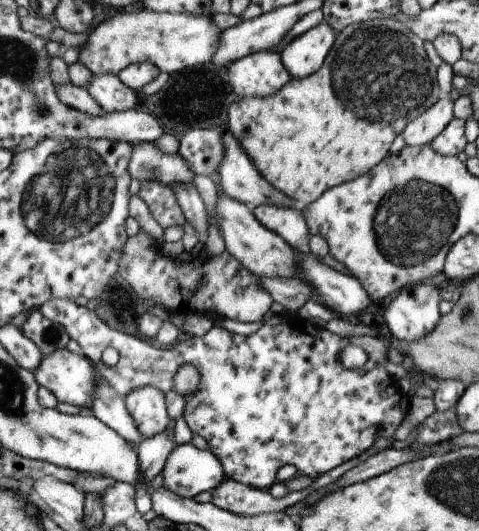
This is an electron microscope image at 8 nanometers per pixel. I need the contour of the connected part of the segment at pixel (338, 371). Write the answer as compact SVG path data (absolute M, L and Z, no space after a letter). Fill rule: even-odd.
M69 298L48 299L37 309L41 312L43 317L50 319L52 322L57 322L65 328L69 339L71 338L73 341L78 343L81 355L85 356L92 363L95 369L99 370L99 373L110 385L110 388L122 398L130 391L143 386L151 386L165 393L167 390L173 389L172 379L173 374L177 371L177 368L184 363L190 363L193 365L193 367L199 371L199 383L196 390L191 395L185 397L185 409L183 410L182 418L192 434L195 433L195 435L199 435L201 439L206 441L209 446L209 451L220 461L225 477L234 479L236 482L257 489L267 490L273 483L277 482L274 478L275 472L282 465L293 465L297 472L314 479L322 473L325 473L325 471L333 469L333 467L341 465L341 463L347 461L348 459L365 452L369 447L373 446L373 443L375 443L377 439L381 439L381 437L385 437L386 439L393 437L394 431L403 421L403 418L408 413L408 407L411 404L411 398L405 391L404 383L400 381L395 382L383 366L388 349L385 345L383 345L381 340L370 336L353 336L352 338L347 339L340 338L338 335L333 335L327 328L321 328L320 326L313 324L311 318L300 318L294 312L283 311L283 313L279 314L268 314L265 317L264 324L261 328L247 336L229 332L224 328L221 328L219 323L216 321L215 325L204 336L198 338L190 336L189 339L183 339L183 341L177 342L172 347L167 347L166 349L155 349L155 347L149 343L146 343L145 340L137 334L133 333L133 335L127 335L127 333L123 333L113 327L109 327L105 322L102 322L92 310L88 310L85 306L75 304L73 300L70 300ZM346 346L360 347L367 354L365 363L359 369L345 369L341 365L338 355ZM107 347L112 347L118 353L119 358L115 366L106 366L101 362L101 353L103 353L103 349L107 349Z

